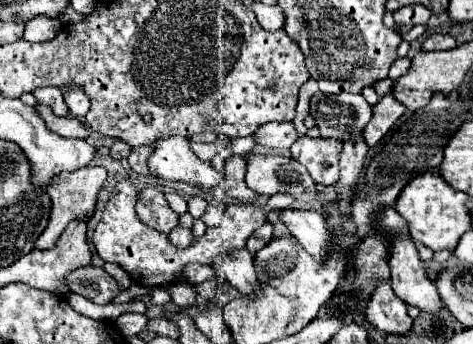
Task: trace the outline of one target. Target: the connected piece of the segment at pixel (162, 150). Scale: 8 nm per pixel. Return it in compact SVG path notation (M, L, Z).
M172 136L168 140L156 142L154 152L148 158L150 174L166 180L198 184L208 190L218 188L222 182L222 172L216 170L210 162L194 156L188 144L190 140L182 136Z

